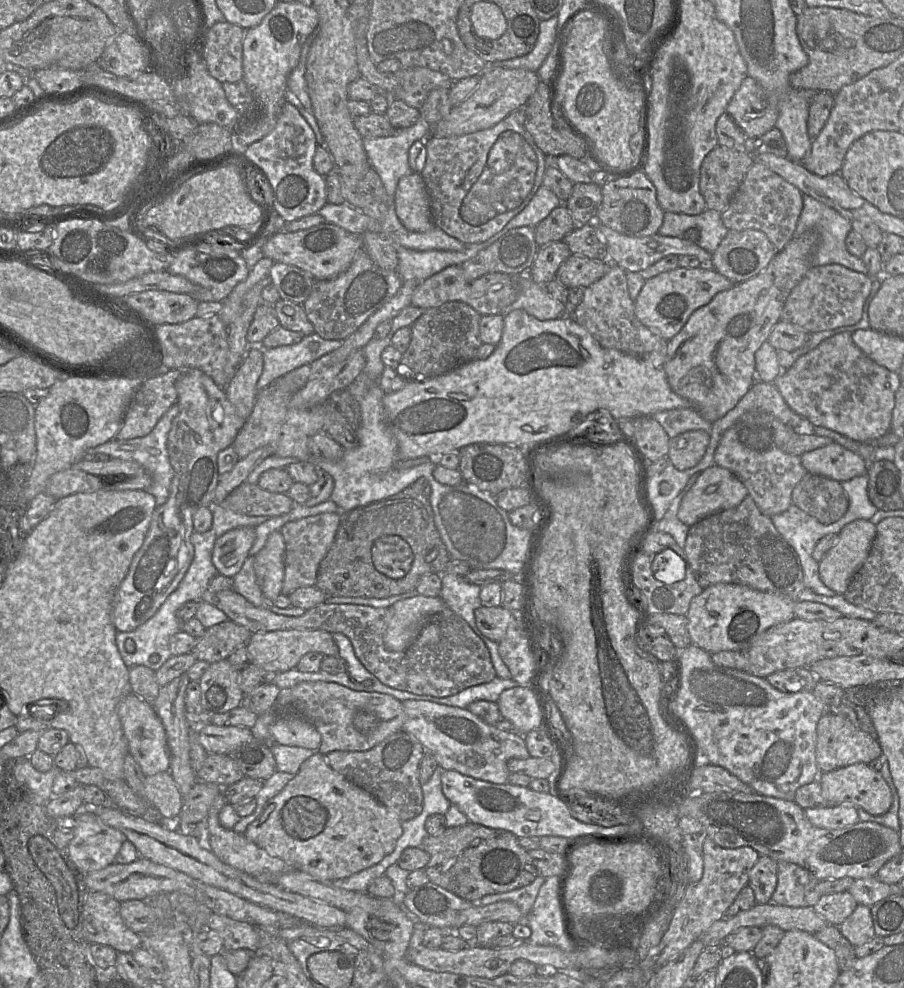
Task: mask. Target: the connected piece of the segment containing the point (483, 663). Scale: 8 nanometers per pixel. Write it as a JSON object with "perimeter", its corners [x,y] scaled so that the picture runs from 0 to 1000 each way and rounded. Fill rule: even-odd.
{"perimeter":[[[258,596],[228,597],[222,608],[240,614],[253,628],[272,635],[279,642],[321,637],[378,641],[388,649],[394,664],[404,676],[424,692],[440,698],[489,706],[542,690],[549,685],[538,653],[518,631],[497,615],[478,623],[449,658],[433,659],[425,652],[429,615],[357,610],[340,617],[334,623],[316,623],[302,619],[298,612],[281,613]]]}

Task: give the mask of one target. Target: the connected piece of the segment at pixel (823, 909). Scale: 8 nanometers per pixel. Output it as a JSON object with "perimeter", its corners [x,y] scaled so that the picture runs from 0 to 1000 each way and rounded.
{"perimeter":[[[934,902],[909,906],[899,919],[916,935],[928,937],[944,924],[948,916],[939,902]]]}

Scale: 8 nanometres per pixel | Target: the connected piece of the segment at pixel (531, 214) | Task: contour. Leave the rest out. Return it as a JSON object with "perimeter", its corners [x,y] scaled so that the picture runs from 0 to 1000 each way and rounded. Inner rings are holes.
{"perimeter":[[[598,187],[583,209],[558,230],[559,237],[569,231],[586,229],[592,231],[622,203],[606,190]]]}

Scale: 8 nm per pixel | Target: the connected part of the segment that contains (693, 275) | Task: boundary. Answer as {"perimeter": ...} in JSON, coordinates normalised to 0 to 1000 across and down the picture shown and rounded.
{"perimeter":[[[751,269],[713,284],[702,304],[702,318],[712,330],[740,345],[753,335],[769,314],[785,307],[792,298],[811,289],[812,286],[788,270]]]}

